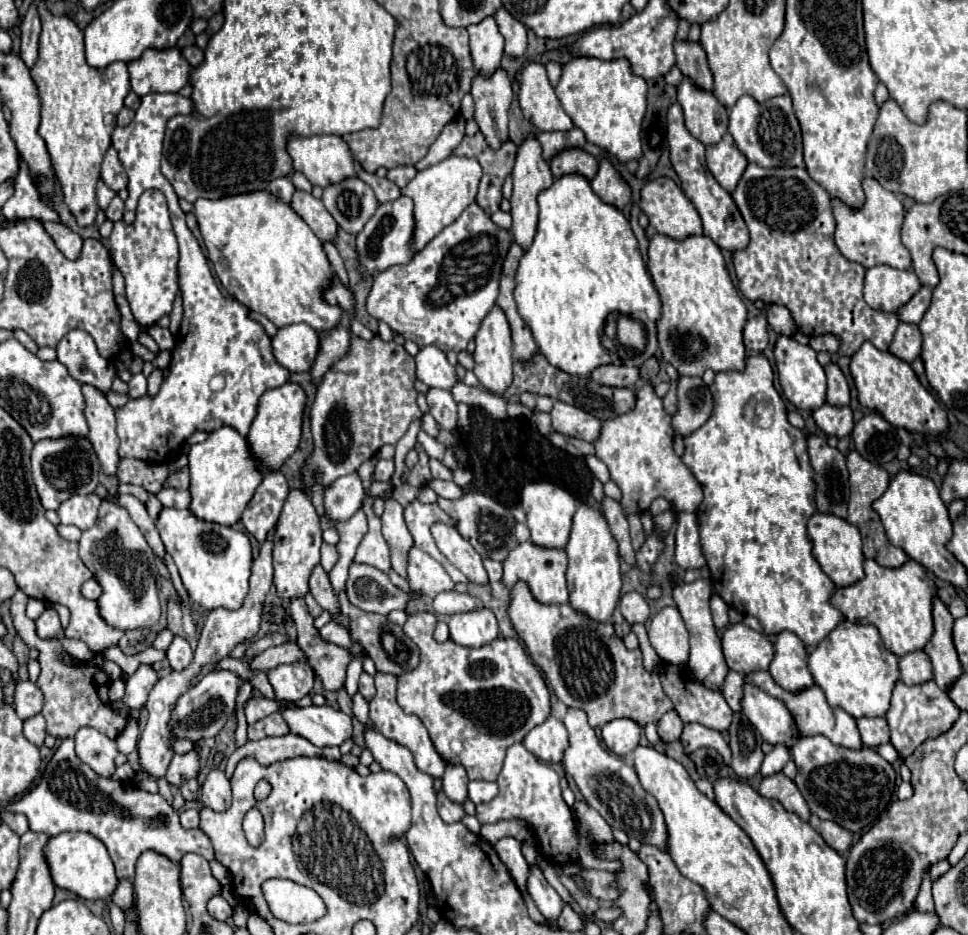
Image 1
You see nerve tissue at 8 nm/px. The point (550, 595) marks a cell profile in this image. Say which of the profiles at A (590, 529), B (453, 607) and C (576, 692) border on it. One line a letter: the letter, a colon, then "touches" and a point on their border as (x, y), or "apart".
A: touches (565, 575)
B: apart
C: touches (534, 597)

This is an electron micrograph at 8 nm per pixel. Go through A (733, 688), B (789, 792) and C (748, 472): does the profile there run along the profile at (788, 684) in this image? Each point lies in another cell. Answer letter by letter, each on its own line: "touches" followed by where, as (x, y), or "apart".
A: apart
B: apart
C: touches (796, 636)

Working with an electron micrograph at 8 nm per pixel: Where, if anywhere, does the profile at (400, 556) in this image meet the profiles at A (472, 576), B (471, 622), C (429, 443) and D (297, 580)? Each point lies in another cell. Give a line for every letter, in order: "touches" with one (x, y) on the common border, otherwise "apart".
A: apart
B: apart
C: apart
D: apart

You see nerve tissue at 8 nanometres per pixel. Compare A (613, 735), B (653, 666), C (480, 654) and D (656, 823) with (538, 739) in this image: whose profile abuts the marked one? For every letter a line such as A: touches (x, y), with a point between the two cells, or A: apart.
A: apart
B: apart
C: touches (533, 728)
D: touches (568, 740)

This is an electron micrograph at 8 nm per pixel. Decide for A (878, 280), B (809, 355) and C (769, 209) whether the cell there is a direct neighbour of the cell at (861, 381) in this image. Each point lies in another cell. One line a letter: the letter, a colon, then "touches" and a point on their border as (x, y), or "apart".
A: apart
B: apart
C: touches (872, 344)

